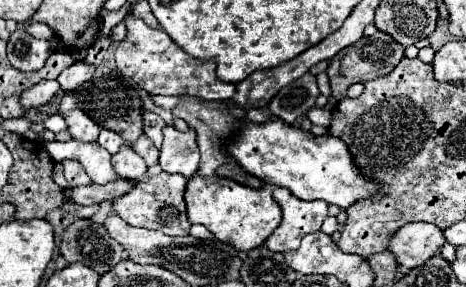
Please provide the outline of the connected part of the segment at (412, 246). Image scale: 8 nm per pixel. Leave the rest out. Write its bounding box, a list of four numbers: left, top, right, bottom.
[386,222,446,268]

